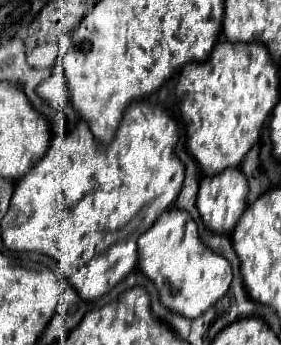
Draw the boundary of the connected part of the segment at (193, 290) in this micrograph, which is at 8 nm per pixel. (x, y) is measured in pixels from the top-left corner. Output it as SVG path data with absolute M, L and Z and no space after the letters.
M168 208L158 222L138 240L138 268L156 284L160 302L186 318L202 316L218 298L222 298L232 282L232 268L222 254L202 244L196 222L186 210Z

